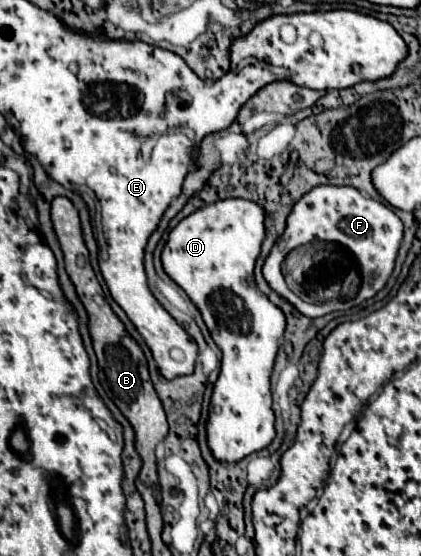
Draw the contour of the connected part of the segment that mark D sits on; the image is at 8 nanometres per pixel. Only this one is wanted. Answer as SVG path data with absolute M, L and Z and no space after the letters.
M243 198L219 200L183 218L171 230L169 240L161 254L165 272L187 292L191 302L199 308L213 340L219 344L223 352L221 374L213 388L209 422L207 422L209 448L213 450L213 456L219 462L223 460L239 462L251 452L257 452L269 446L271 440L275 438L275 414L271 408L269 376L273 370L273 362L279 350L281 336L285 332L285 314L261 290L257 290L253 282L255 262L259 258L259 248L265 238L263 222L265 222L265 210L257 202L243 200Z

